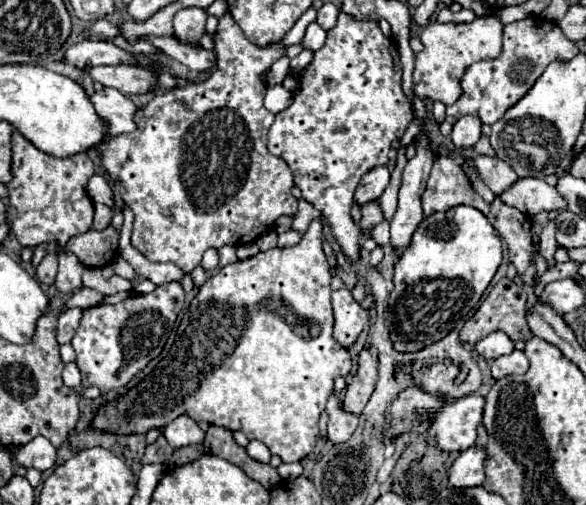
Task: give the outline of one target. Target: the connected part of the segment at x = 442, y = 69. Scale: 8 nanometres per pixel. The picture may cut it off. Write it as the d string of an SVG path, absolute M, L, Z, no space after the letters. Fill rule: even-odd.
M478 16L470 24L434 24L432 28L424 28L420 34L420 42L424 50L416 54L416 68L414 68L414 94L418 98L438 100L446 106L454 104L460 94L460 78L464 70L480 62L484 58L498 58L502 50L502 30L504 24L498 16Z

